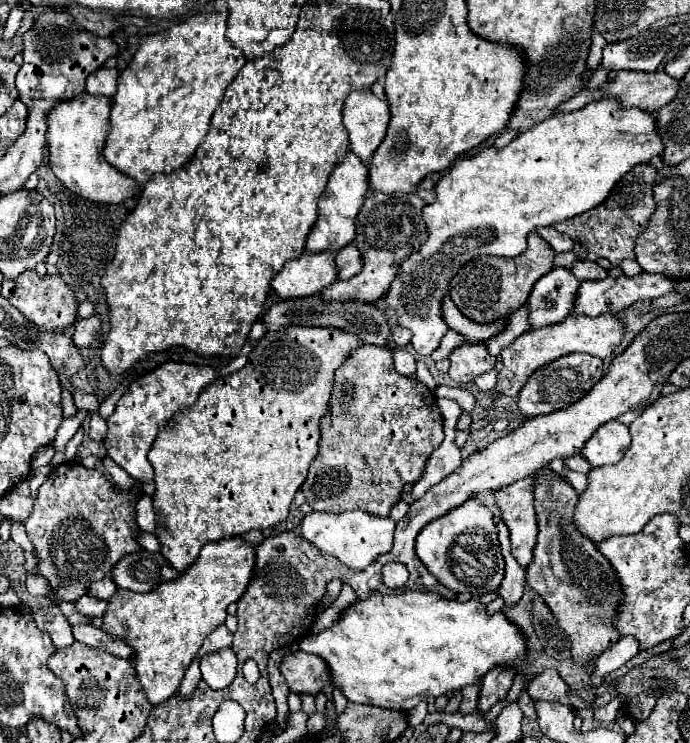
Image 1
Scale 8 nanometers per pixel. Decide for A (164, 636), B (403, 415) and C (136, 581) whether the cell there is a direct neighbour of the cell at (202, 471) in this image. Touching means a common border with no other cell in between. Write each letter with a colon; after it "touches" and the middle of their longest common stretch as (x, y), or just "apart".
A: touches (210, 542)
B: touches (326, 412)
C: touches (169, 562)

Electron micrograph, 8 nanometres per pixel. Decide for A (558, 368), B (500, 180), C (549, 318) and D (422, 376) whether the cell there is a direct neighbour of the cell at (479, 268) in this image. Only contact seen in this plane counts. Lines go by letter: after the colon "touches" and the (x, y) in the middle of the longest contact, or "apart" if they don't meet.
A: apart
B: touches (489, 255)
C: touches (535, 282)
D: apart

